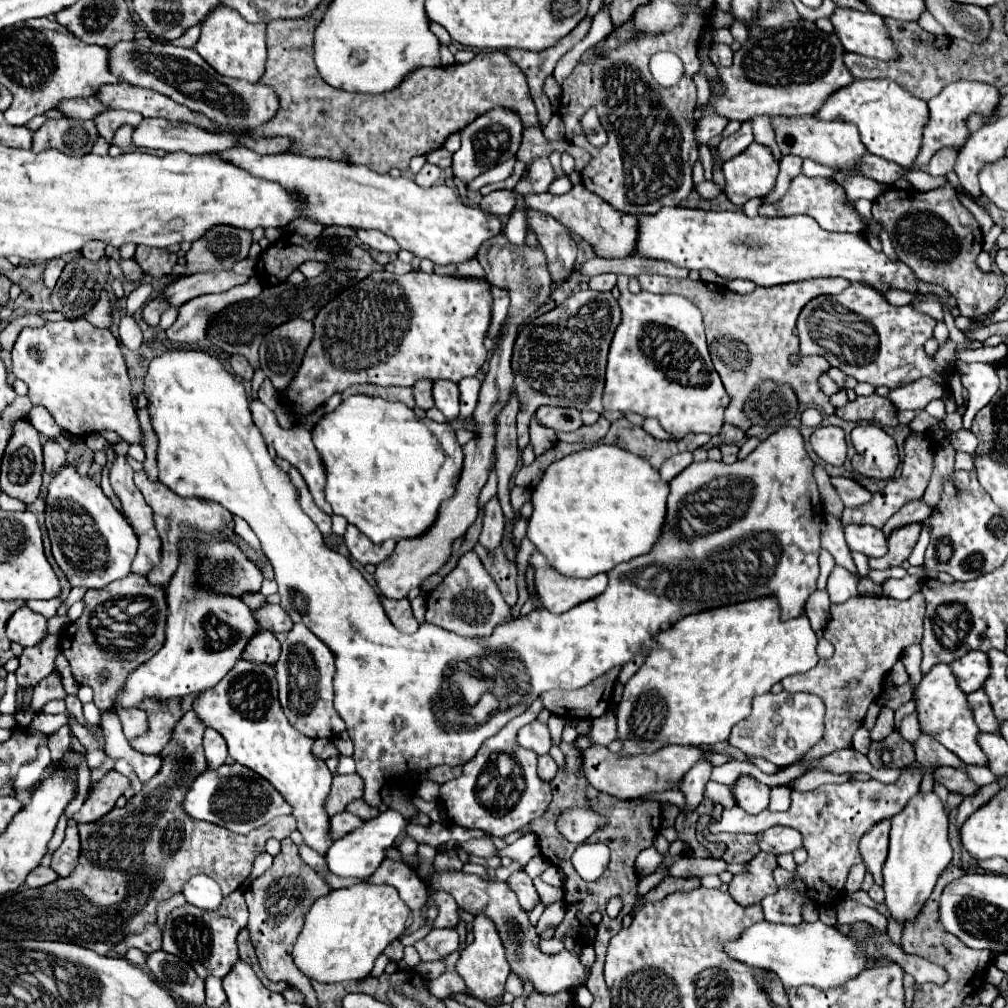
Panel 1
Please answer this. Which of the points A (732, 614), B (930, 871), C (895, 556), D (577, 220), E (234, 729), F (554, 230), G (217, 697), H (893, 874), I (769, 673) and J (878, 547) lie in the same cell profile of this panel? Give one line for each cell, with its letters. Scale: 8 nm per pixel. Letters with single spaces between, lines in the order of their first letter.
A I
B H
C
D
E G
F
J

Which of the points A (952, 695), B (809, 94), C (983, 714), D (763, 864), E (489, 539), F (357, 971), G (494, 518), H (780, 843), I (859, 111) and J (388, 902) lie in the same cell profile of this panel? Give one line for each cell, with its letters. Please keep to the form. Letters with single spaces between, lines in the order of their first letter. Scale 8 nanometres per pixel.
A
B
C
D
E G
F J
H
I

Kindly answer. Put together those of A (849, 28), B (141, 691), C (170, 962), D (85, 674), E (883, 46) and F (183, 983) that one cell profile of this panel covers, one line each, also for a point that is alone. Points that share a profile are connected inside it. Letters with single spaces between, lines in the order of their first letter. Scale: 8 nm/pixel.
A E
B
C F
D

